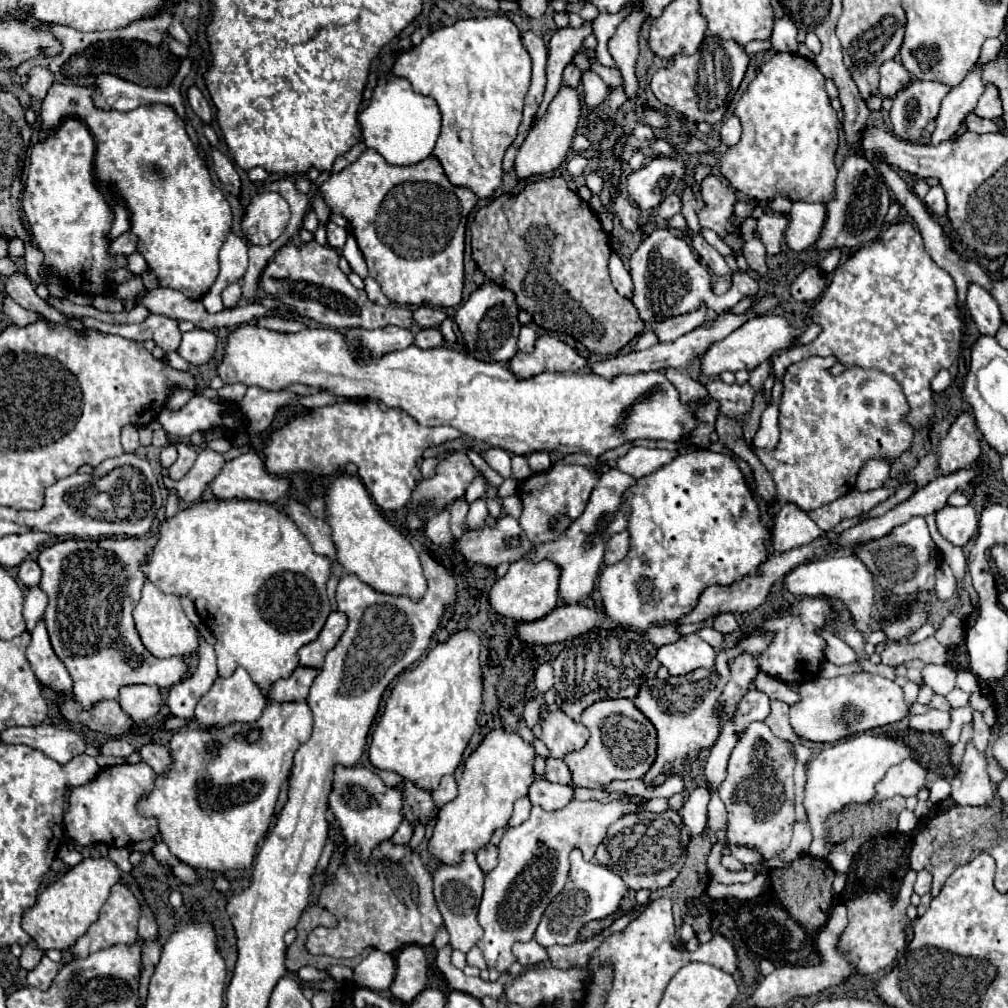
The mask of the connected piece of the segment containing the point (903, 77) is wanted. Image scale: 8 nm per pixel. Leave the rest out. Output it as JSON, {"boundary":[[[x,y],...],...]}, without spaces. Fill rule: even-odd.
{"boundary":[[[899,60],[883,62],[879,68],[879,74],[881,74],[879,94],[883,98],[893,98],[897,92],[901,92],[911,82],[911,74],[905,70],[905,66]]]}

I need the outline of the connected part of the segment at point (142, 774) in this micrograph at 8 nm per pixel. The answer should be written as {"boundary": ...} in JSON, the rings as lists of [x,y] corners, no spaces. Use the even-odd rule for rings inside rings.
{"boundary":[[[145,762],[121,764],[99,770],[93,782],[75,788],[69,796],[69,808],[63,820],[67,836],[81,846],[99,842],[111,848],[123,848],[127,844],[153,840],[157,836],[157,822],[151,818],[141,818],[135,810],[137,796],[147,794],[153,788],[153,780],[155,772]]]}

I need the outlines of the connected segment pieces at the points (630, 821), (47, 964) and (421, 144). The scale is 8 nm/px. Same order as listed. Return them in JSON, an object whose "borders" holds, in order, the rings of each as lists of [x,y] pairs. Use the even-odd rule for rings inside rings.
{"borders":[[[[673,810],[655,814],[639,812],[619,818],[607,832],[605,840],[597,848],[597,862],[611,868],[631,890],[657,890],[673,882],[685,862],[685,850],[691,834],[683,824],[681,816]]],[[[43,956],[41,962],[39,962],[39,966],[33,968],[33,970],[27,974],[27,982],[29,982],[29,986],[35,986],[35,988],[39,988],[39,990],[47,990],[47,988],[53,984],[57,972],[59,972],[59,964],[55,964],[55,962],[49,960],[47,956]]],[[[397,50],[381,56],[377,70],[379,84],[373,90],[369,106],[361,110],[359,124],[363,128],[363,140],[367,148],[377,150],[393,166],[411,166],[431,156],[441,132],[441,112],[435,100],[413,92],[411,84],[405,78],[393,74],[397,56]]]]}

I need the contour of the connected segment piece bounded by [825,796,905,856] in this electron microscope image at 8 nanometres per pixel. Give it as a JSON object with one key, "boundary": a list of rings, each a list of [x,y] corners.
{"boundary":[[[895,796],[893,800],[883,800],[883,802],[869,802],[869,804],[861,804],[861,806],[847,806],[841,808],[839,812],[833,812],[827,820],[825,820],[825,832],[827,832],[827,840],[831,840],[831,848],[843,850],[849,856],[853,856],[863,842],[867,842],[869,838],[877,836],[877,834],[887,834],[887,832],[895,832],[897,830],[897,820],[891,820],[893,816],[899,816],[899,812],[905,808],[905,798],[903,796]]]}

